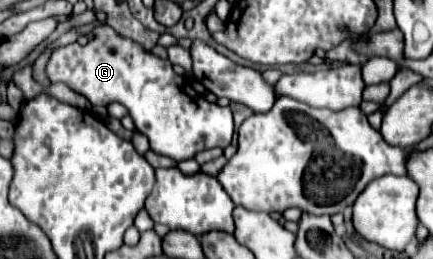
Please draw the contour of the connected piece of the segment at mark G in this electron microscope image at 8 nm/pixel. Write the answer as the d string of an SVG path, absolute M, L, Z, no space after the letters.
M108 24L98 26L94 38L86 46L74 42L54 50L46 64L46 76L52 84L64 82L72 90L84 94L92 106L120 102L128 108L136 130L150 140L150 148L176 162L194 158L206 148L226 148L234 134L230 108L210 104L186 82L186 78L172 70L168 60L160 60L154 54L144 52L136 42L120 38Z

